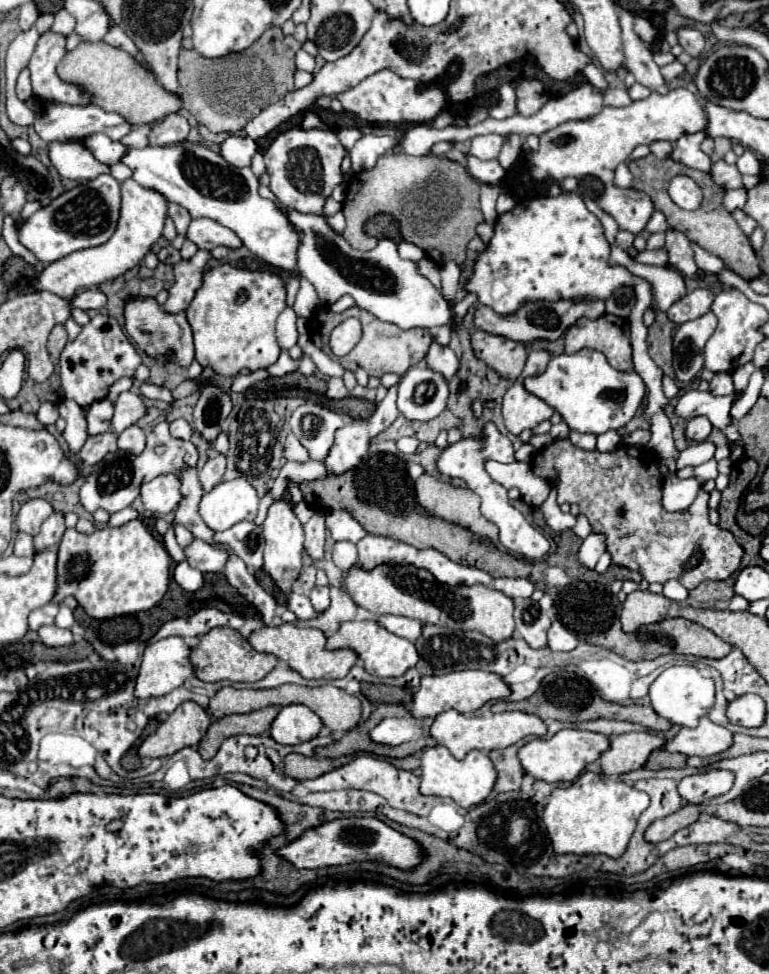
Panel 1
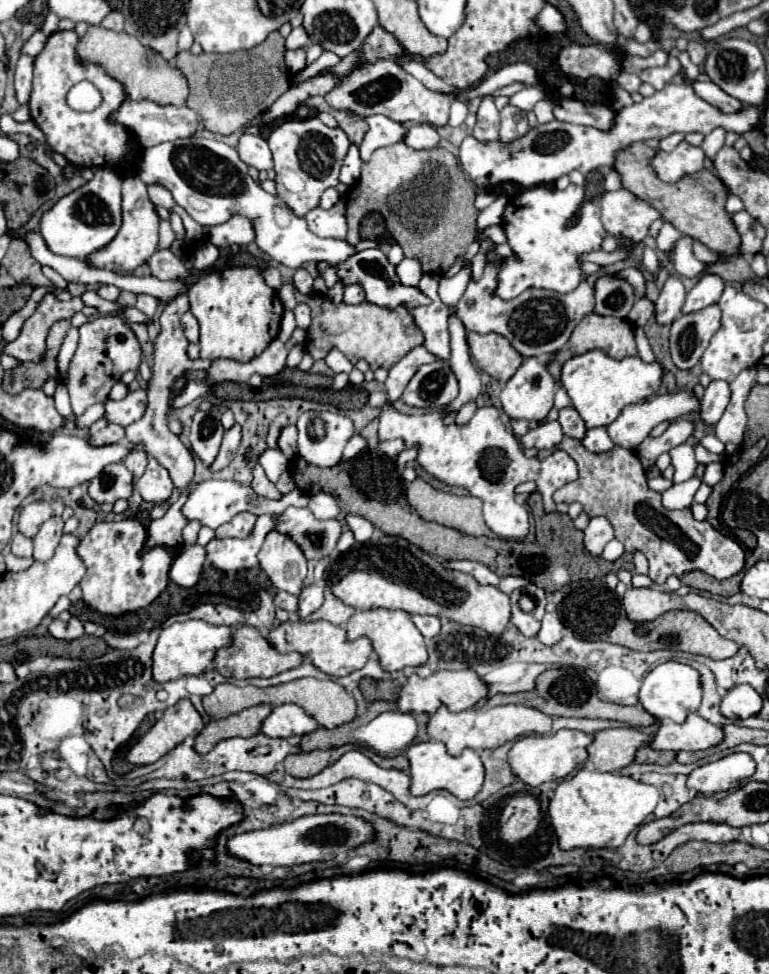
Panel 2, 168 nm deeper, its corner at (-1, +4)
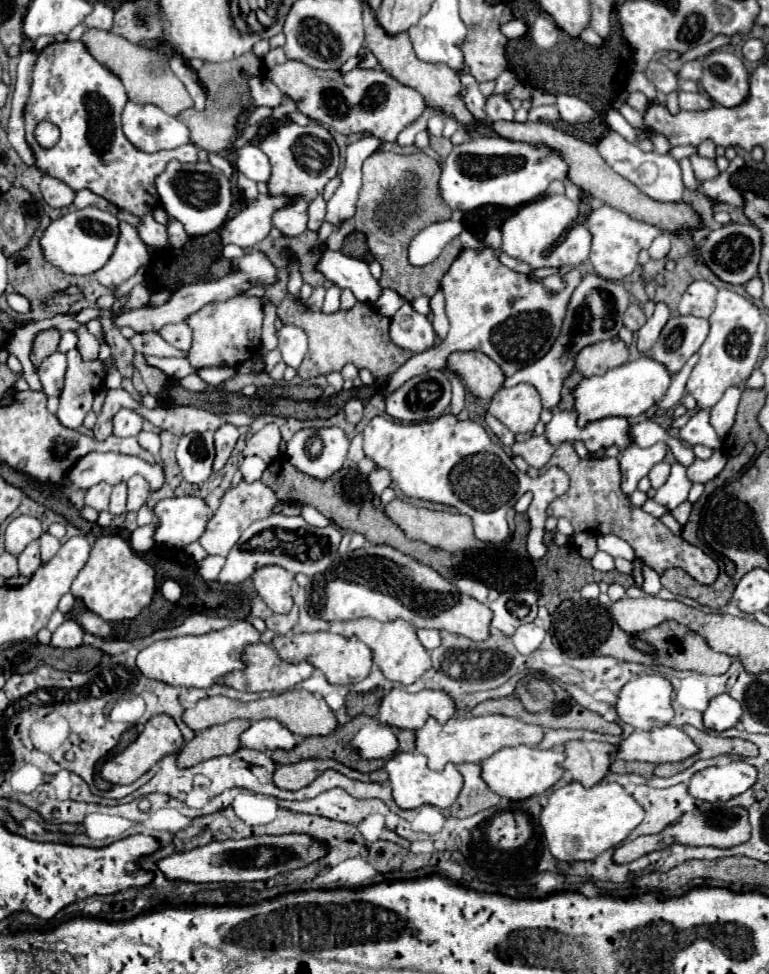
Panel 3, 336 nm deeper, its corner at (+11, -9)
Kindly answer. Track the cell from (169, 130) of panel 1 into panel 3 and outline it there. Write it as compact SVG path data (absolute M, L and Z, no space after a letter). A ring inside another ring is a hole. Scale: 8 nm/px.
M128 101L122 113L122 129L128 141L144 153L174 149L190 141L188 127L156 105Z

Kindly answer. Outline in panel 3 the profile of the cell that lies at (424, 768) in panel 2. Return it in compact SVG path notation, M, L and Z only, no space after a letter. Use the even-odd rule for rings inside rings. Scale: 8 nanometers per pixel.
M418 751L396 753L384 765L384 769L388 771L388 777L392 783L392 797L400 809L416 809L420 805L436 805L440 809L448 809L456 801L456 797L460 795L462 785L464 785L464 777L460 775L460 771L456 769L454 763L448 763L442 773L432 771L432 769L428 769L424 755L420 755Z

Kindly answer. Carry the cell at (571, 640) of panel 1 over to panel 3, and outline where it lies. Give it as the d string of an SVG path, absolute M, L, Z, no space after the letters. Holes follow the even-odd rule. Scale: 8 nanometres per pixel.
M528 623L528 625L520 625L516 629L516 635L512 635L512 641L522 655L530 655L540 647L544 637L546 637L546 631L542 627L536 627L534 623Z

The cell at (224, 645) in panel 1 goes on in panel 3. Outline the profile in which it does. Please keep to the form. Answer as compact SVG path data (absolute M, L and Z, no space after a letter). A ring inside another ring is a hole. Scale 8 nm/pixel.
M252 643L246 645L242 651L242 661L244 661L244 669L242 671L232 671L228 675L224 675L224 685L238 689L238 691L286 691L290 687L294 687L296 683L308 679L314 673L314 667L310 663L286 663L282 661L276 651L270 645L264 643Z

